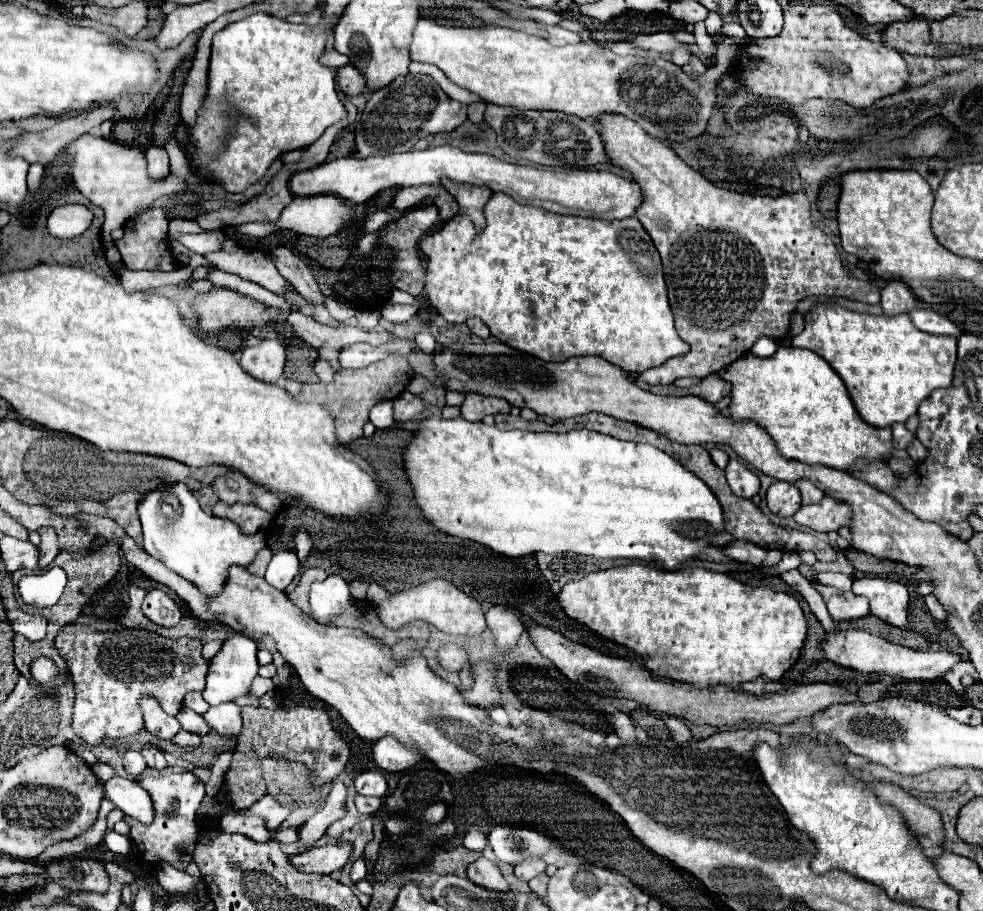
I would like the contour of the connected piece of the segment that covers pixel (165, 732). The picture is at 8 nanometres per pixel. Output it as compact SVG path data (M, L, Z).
M142 698L142 710L144 710L146 730L152 736L160 740L172 740L182 730L180 722L174 716L168 716L154 698Z

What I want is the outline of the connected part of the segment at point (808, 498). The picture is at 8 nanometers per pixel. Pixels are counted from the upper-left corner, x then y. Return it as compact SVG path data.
M798 480L798 482L794 482L794 486L798 486L804 504L814 504L824 498L824 492L818 490L818 486L814 486L810 480Z

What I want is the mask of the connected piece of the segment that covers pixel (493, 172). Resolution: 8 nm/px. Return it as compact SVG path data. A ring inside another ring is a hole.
M434 146L426 150L414 150L404 154L384 154L370 156L364 160L358 158L338 158L324 162L316 168L296 172L290 180L290 190L296 196L316 196L316 194L334 194L348 202L366 202L376 192L398 186L424 186L440 184L444 178L454 182L466 182L476 186L486 186L492 192L504 192L516 202L526 206L546 208L558 214L574 214L586 218L630 218L642 202L640 186L632 180L616 176L612 172L594 172L594 170L570 170L554 172L536 166L520 166L498 160L488 154L468 154L454 146Z

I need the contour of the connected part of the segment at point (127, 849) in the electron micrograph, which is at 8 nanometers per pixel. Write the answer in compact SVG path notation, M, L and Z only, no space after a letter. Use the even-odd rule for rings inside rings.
M114 830L104 836L104 845L115 854L130 855L132 852L132 842Z

